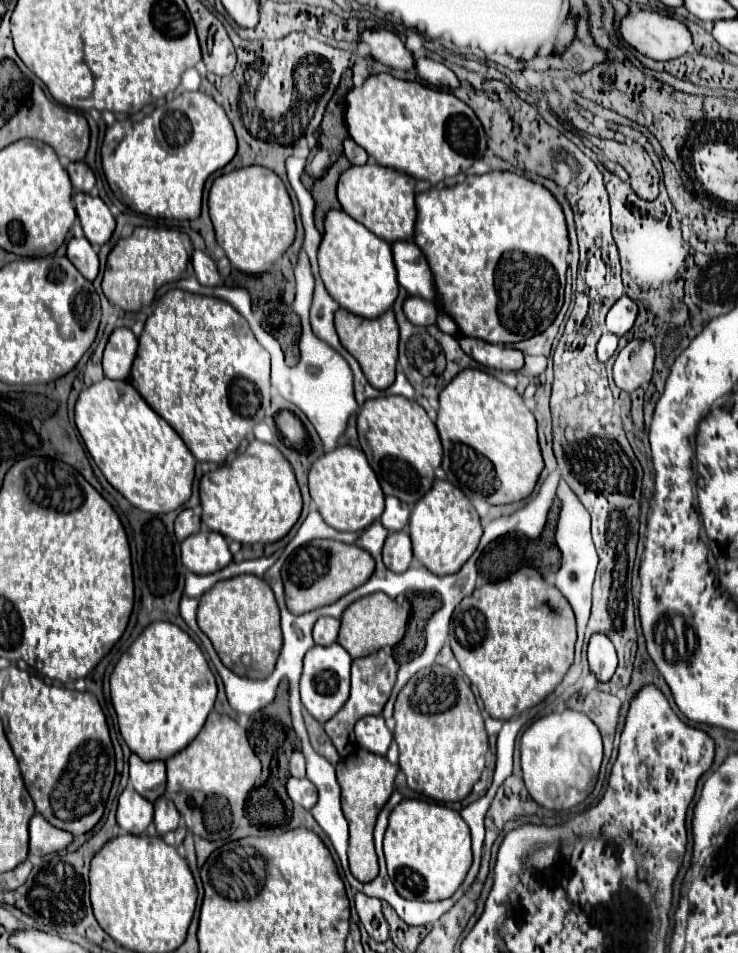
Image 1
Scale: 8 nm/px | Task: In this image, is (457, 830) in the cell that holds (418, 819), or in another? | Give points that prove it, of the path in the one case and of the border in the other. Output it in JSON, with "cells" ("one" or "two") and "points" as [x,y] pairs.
{"cells":"one","points":[[431,837]]}

